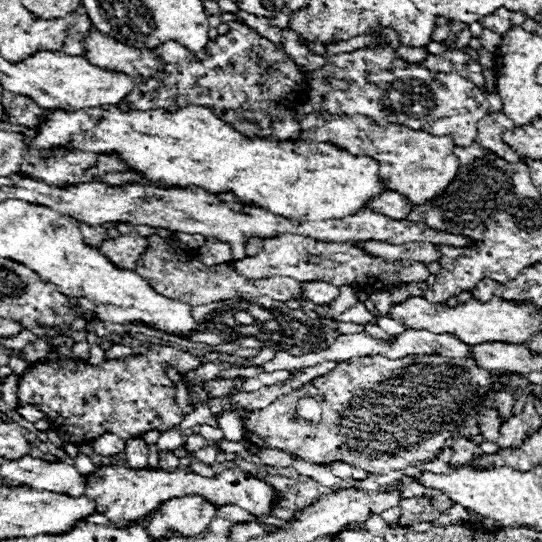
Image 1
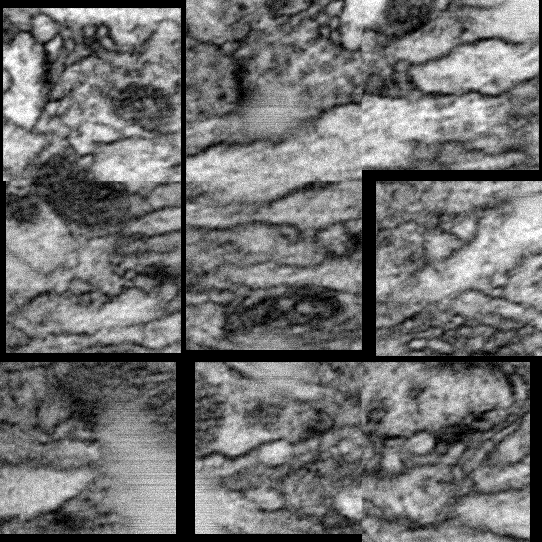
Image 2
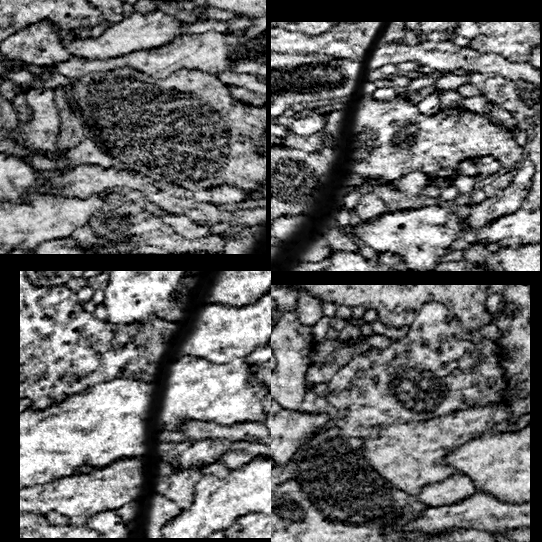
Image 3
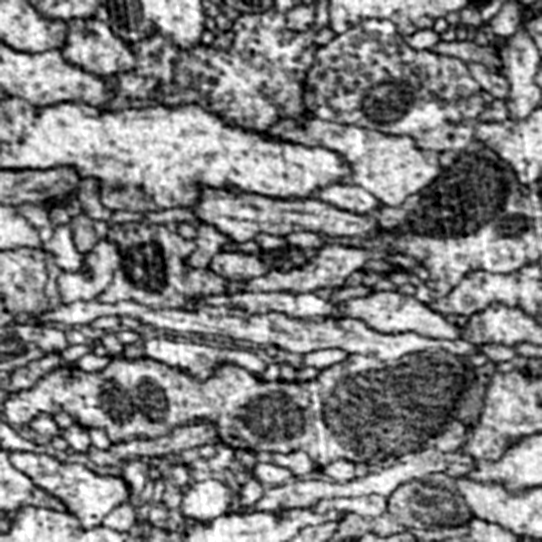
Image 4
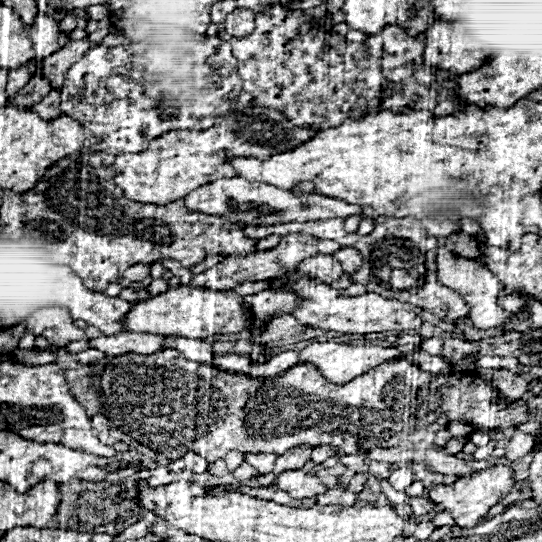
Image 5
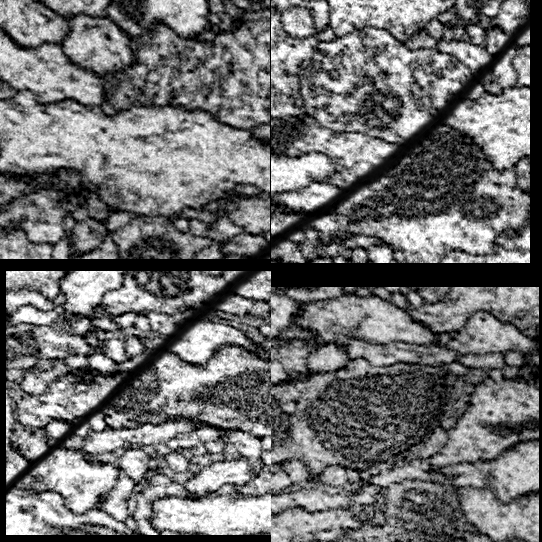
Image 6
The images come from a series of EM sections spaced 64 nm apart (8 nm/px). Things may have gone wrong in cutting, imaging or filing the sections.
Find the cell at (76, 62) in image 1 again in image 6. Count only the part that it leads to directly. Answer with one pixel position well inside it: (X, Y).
(46, 72)

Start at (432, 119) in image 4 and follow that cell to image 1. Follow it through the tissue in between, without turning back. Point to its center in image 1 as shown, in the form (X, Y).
(370, 82)

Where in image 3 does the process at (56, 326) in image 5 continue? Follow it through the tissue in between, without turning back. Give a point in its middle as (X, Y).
(39, 44)

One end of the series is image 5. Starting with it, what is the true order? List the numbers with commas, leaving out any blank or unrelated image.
5, 6, 4, 3, 2, 1

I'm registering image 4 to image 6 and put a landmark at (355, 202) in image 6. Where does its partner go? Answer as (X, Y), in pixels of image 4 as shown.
(380, 223)

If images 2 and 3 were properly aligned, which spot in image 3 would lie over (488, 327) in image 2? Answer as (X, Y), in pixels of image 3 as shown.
(456, 77)

